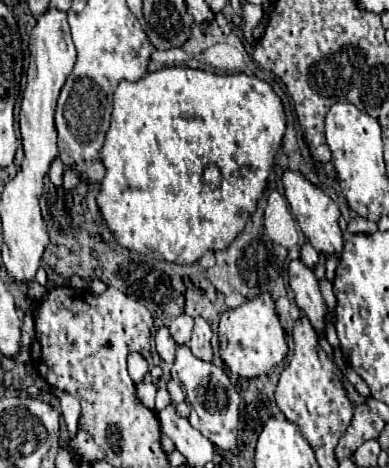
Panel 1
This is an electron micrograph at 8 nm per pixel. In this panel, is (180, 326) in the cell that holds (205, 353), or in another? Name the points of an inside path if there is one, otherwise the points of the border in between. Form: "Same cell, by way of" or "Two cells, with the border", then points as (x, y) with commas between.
Two cells, with the border (187, 344), (188, 340), (191, 338), (192, 335), (192, 330), (194, 327), (194, 318)

